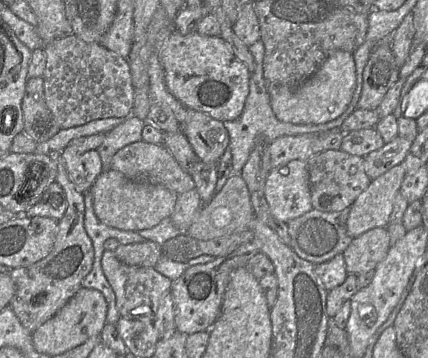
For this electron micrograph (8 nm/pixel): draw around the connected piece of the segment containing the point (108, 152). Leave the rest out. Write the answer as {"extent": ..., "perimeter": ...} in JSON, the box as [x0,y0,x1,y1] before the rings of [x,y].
{"extent":[97,115,145,171],"perimeter":[[[129,115],[120,125],[105,134],[103,143],[97,148],[102,160],[102,171],[111,170],[111,160],[117,151],[142,140],[142,130],[145,125],[144,120]]]}

